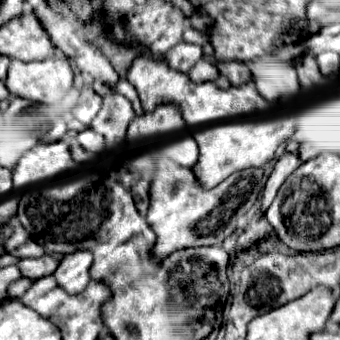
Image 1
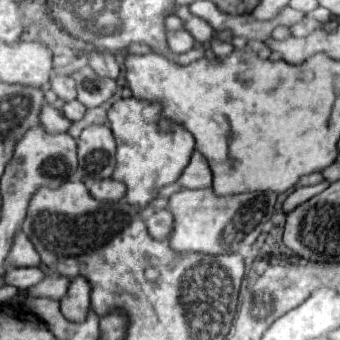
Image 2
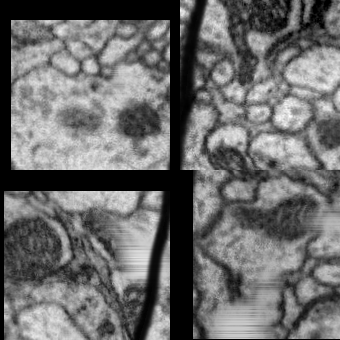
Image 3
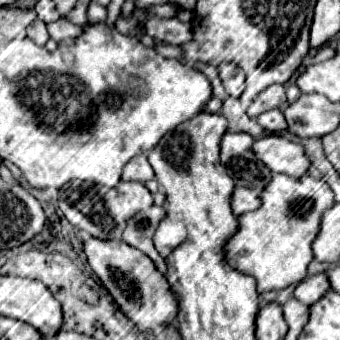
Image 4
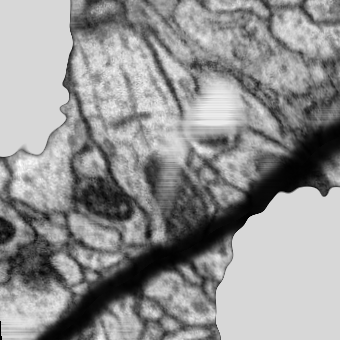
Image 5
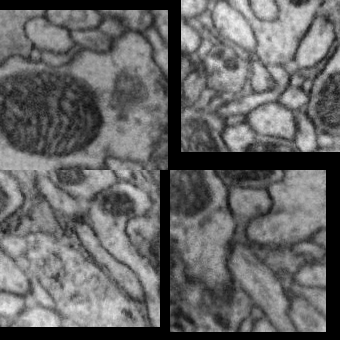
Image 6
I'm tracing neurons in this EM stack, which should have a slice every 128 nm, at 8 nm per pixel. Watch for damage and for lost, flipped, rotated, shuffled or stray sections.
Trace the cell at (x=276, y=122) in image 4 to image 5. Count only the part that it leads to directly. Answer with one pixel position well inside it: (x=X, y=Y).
(x=89, y=258)

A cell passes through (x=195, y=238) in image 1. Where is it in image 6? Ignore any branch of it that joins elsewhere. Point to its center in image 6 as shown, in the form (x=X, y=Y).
(x=83, y=173)

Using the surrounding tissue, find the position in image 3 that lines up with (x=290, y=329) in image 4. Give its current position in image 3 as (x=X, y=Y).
(x=291, y=325)

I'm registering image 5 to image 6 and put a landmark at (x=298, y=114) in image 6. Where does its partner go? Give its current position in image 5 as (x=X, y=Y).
(x=79, y=251)

